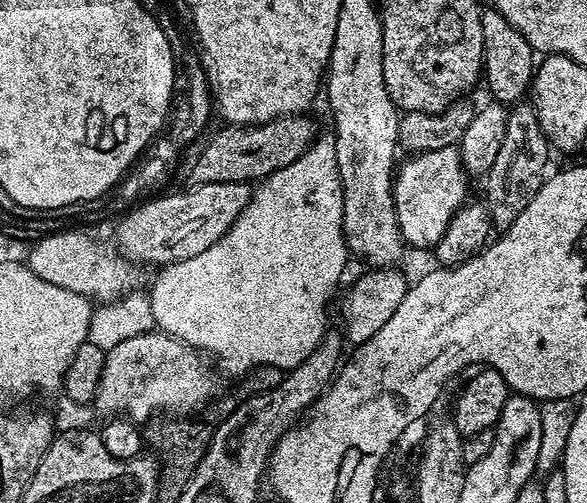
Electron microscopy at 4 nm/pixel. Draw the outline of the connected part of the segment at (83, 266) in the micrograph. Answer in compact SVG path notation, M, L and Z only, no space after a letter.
M85 230L57 232L54 236L45 236L30 247L33 249L29 252L27 263L32 272L39 274L43 282L51 282L51 286L63 286L63 290L75 290L75 294L88 296L93 302L115 301L133 292L138 287L137 283L140 282L141 276L137 273L140 272L138 265L125 259L112 243L109 244L104 244L101 240L92 240Z

